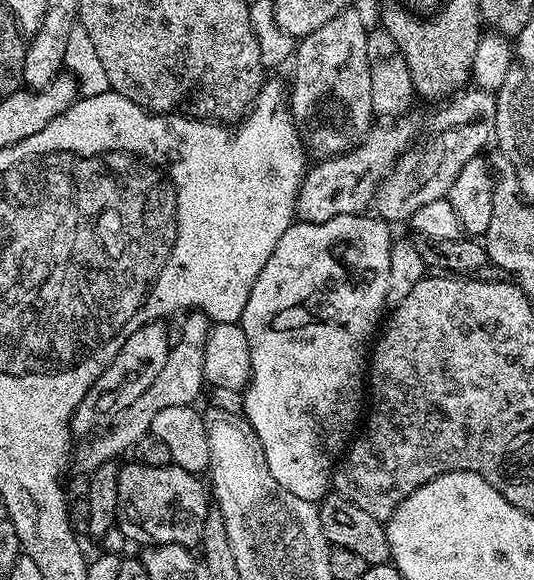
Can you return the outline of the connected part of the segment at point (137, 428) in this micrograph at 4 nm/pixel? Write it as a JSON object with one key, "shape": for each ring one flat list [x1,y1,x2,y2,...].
{"shape":[[191,312,183,322,183,335,174,339,169,356,165,360,165,368,157,372,157,380,129,404,123,413,118,415,102,432,88,437,87,442,79,450,79,466,84,472,96,470,101,464,114,462,126,452,134,451,137,440,150,434,153,420,157,412,174,406,189,406,198,403,199,393,205,387,205,344,213,325,212,319,203,312]]}

